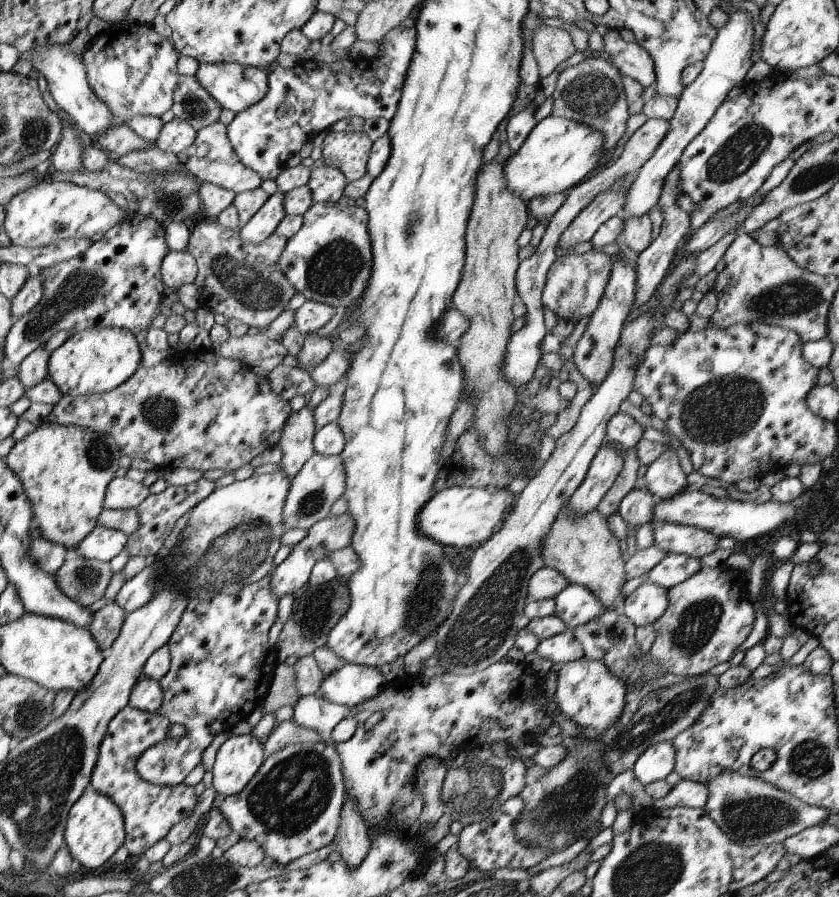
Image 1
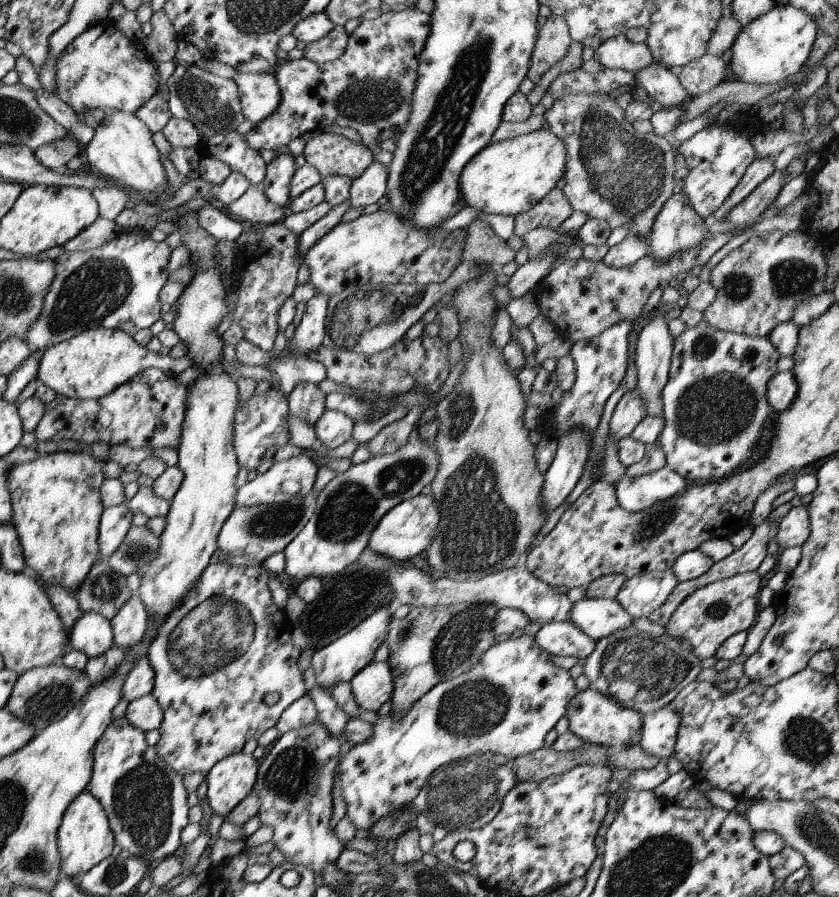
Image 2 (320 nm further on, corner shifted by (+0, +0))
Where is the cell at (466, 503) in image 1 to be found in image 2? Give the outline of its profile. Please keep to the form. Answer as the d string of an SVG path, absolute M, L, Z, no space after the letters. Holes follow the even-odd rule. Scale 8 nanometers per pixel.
M419 494L391 508L378 522L367 542L366 548L371 552L393 558L394 560L409 560L425 548L429 548L431 540L438 536L439 512L432 496Z

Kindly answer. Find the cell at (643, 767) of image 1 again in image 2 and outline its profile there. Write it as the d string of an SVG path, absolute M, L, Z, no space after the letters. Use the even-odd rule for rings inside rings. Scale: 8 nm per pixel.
M668 703L643 718L636 744L661 762L662 758L669 758L673 754L678 727L679 716Z

